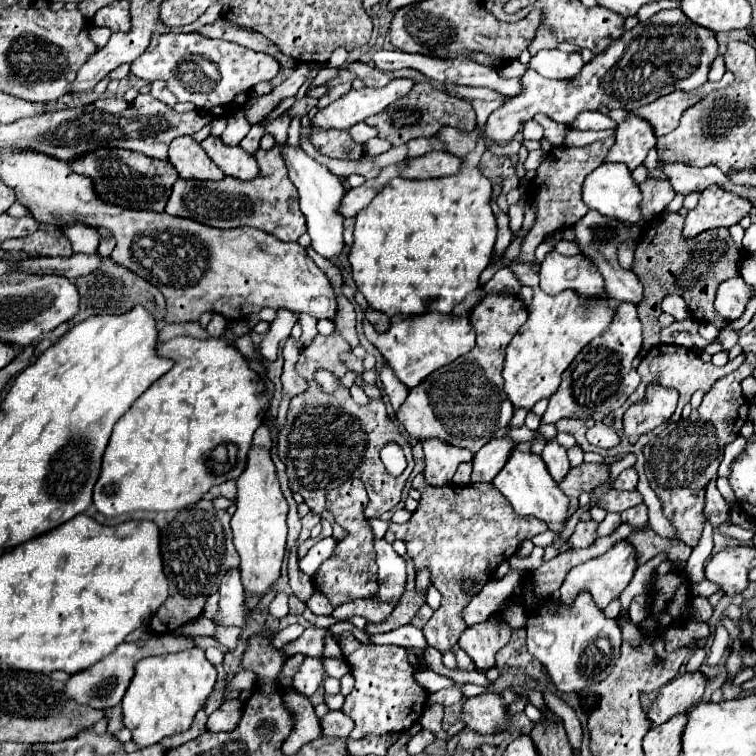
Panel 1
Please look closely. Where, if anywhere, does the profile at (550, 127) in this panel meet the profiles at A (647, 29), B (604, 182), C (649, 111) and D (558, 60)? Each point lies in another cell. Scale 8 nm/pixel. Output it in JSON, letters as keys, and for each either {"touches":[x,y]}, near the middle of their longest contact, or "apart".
{"A":{"touches":[551,118]},"B":"apart","C":"apart","D":"apart"}

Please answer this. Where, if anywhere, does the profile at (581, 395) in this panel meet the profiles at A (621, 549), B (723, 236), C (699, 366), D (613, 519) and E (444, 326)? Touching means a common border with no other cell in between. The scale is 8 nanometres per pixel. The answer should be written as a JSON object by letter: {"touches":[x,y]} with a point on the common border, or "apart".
{"A":"apart","B":{"touches":[641,325]},"C":{"touches":[636,387]},"D":"apart","E":"apart"}

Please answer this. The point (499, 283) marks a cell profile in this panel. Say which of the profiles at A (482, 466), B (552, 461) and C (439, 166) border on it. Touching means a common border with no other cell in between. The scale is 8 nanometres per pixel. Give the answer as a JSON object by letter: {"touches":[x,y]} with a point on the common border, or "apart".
{"A":"apart","B":"apart","C":"apart"}

